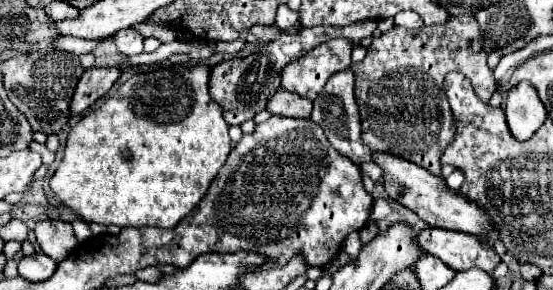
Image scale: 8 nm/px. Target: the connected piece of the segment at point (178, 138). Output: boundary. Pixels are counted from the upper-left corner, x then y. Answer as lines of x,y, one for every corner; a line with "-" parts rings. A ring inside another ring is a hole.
195,65
187,71
163,69
163,71
155,71
155,73
147,73
147,75
133,75
129,81
125,81
101,107
97,107
95,111
91,111
89,115
85,115
81,121
77,121
71,127
67,143
65,143
65,155
63,155
55,175
51,177
51,189
59,197
59,201
63,205
67,205
69,209
77,211
77,215
87,223
119,225
119,227
165,227
165,229
175,227
207,193
213,177
223,167
223,163
227,161
227,155
231,151
231,139
227,133
229,125
225,123
225,119
221,115
221,107
209,97
207,83
209,83
209,67
207,65

